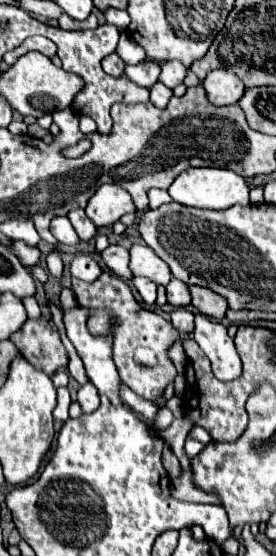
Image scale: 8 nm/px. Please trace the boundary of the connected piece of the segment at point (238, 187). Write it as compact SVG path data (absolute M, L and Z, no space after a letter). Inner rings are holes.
M188 168L176 176L172 186L168 188L172 200L192 208L208 208L208 210L226 210L234 204L246 206L248 202L248 184L242 176L224 168Z

